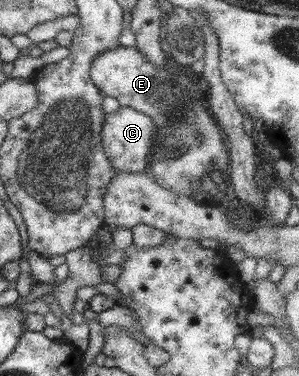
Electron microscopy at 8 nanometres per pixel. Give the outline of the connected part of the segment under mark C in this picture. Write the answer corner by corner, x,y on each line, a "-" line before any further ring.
120,106
119,111
111,115
107,113
101,125
101,140
103,140
105,155
115,170
150,175
147,173
147,167
151,161
151,147
155,145
155,133
157,128
150,116
139,113
135,109

